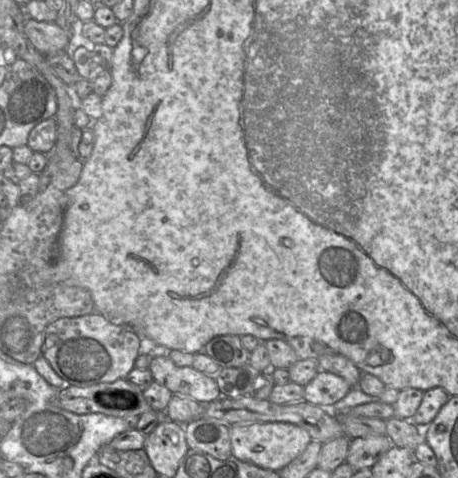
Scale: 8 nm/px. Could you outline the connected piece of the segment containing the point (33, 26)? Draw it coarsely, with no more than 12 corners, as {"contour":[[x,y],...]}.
{"contour":[[28,18],[24,29],[43,55],[66,50],[56,22]]}

